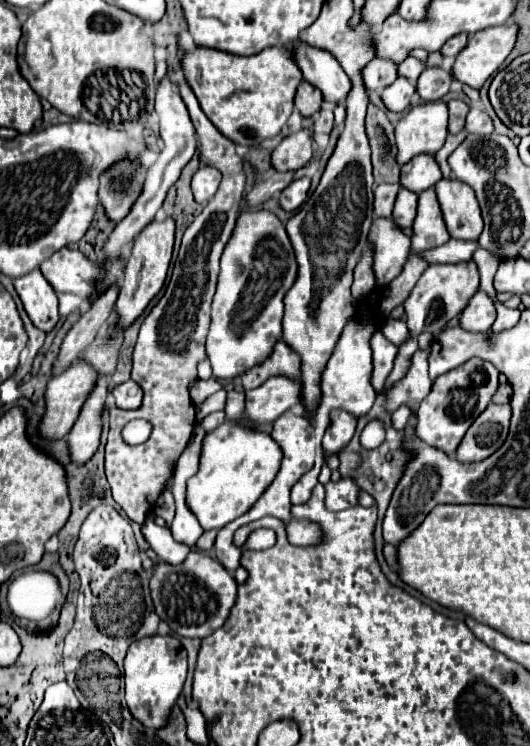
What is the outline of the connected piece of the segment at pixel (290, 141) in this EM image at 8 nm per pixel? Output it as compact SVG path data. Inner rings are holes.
M300 130L284 138L272 152L272 166L278 172L288 172L288 170L298 170L308 164L312 158L312 132L310 130Z

